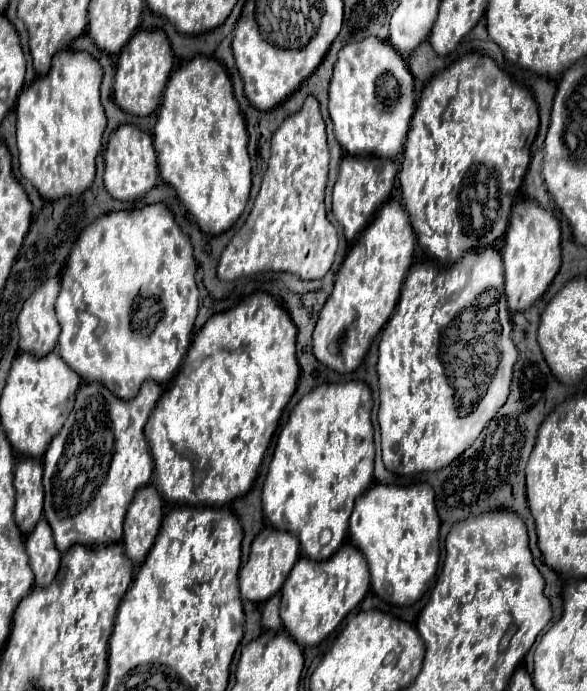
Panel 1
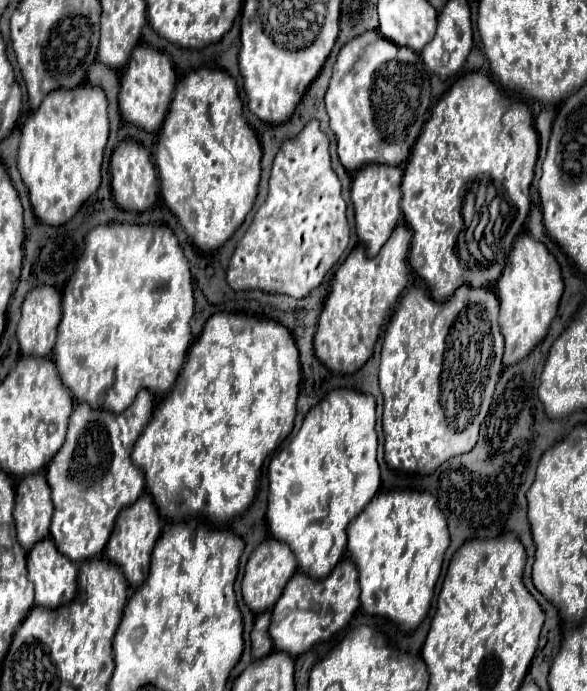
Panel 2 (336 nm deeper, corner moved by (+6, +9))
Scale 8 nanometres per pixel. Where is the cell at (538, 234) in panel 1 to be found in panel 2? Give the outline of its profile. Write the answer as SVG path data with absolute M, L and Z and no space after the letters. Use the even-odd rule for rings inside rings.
M520 234L508 256L506 268L496 282L496 292L500 298L498 322L506 340L504 360L502 360L504 368L524 360L526 354L544 340L544 336L548 334L550 322L556 316L562 290L564 290L564 284L562 284L560 266L556 258L536 238L532 238L530 234Z

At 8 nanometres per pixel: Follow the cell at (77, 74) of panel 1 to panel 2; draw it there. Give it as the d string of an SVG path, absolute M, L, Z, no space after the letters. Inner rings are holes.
M82 84L70 92L50 92L22 126L18 170L28 186L36 218L48 226L66 224L98 190L102 154L108 140L108 100L104 90Z

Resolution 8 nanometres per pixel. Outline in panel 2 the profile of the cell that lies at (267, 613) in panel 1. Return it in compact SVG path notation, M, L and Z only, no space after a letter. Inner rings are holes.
M262 612L262 616L256 616L254 628L252 628L252 656L254 658L262 658L272 652L268 624L270 624L270 612Z

